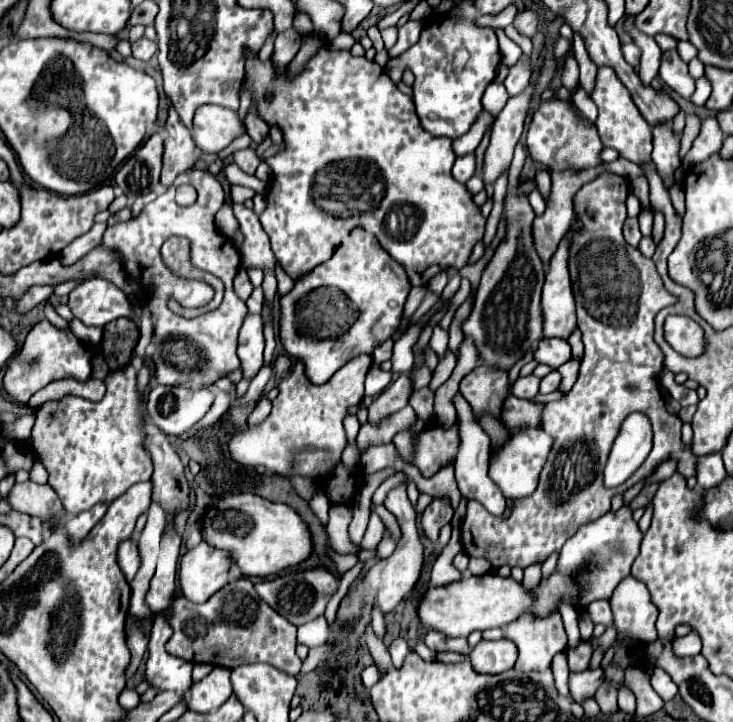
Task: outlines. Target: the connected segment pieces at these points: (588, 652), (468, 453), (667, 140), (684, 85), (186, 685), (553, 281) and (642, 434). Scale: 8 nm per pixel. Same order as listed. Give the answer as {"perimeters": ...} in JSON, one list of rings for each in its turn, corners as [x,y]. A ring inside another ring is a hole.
{"perimeters":[[[[584,640],[578,648],[568,648],[568,666],[572,672],[582,672],[588,668],[592,656],[592,646],[588,640]]],[[[458,392],[454,396],[454,406],[458,410],[458,420],[460,420],[460,438],[462,438],[462,444],[460,444],[460,452],[458,452],[458,458],[456,458],[456,480],[458,480],[458,488],[462,492],[464,498],[468,500],[476,500],[480,502],[490,514],[494,516],[500,516],[504,514],[506,510],[506,500],[500,492],[498,486],[494,486],[494,482],[488,478],[488,458],[490,458],[490,438],[488,434],[478,428],[478,424],[472,420],[472,412],[470,412],[470,404],[466,402],[466,398]]],[[[664,122],[654,128],[654,150],[652,150],[652,162],[658,168],[658,174],[666,186],[666,190],[674,184],[674,172],[680,168],[678,150],[680,150],[680,136],[672,134],[672,124]]],[[[668,50],[662,54],[662,66],[658,70],[658,76],[680,96],[690,98],[694,92],[694,80],[688,74],[686,62],[678,56],[678,50]]],[[[156,618],[148,642],[150,656],[146,660],[146,682],[160,692],[186,692],[192,686],[192,662],[170,656],[164,650],[170,634],[170,626],[162,618]]],[[[572,232],[560,242],[554,258],[550,260],[546,282],[542,288],[542,334],[568,338],[576,328],[576,306],[570,290],[568,274],[568,246]]],[[[634,412],[622,423],[611,448],[605,469],[604,485],[617,487],[624,483],[646,460],[652,450],[652,426],[650,420]]]]}

